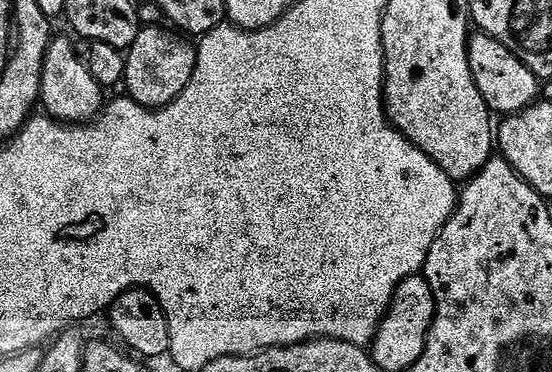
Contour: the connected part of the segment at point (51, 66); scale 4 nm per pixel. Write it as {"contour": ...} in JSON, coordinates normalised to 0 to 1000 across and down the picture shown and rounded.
{"contour":[[[100,99],[85,132],[85,164],[78,164],[71,277],[91,320],[127,336],[152,336],[167,331],[183,306],[192,274],[192,247],[179,218],[172,218],[165,185],[158,185],[149,164],[141,118],[130,102],[125,105]]]}

